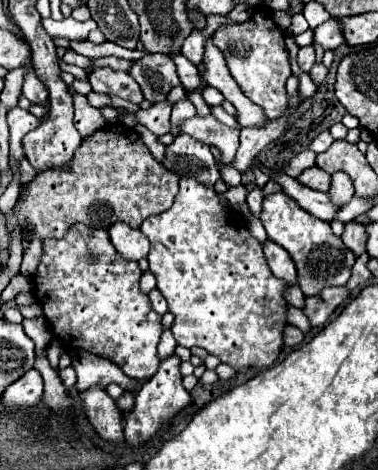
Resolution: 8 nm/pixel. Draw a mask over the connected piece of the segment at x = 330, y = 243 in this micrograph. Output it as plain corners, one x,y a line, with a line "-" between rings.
284,192
266,196
260,220
268,232
268,238
286,248
292,256
298,270
298,286
302,288
304,296
316,296
326,286
344,286
350,280
352,264
356,260
354,252
350,252
348,262
348,248
338,236
334,236
330,224
316,216
310,216
298,206
296,200
292,200

